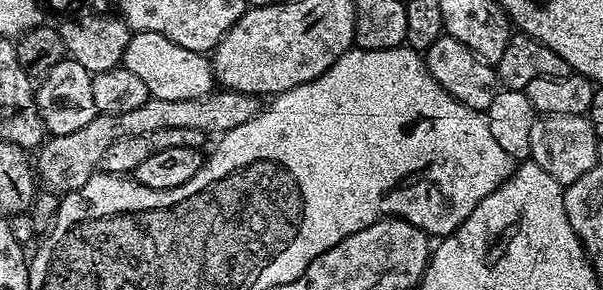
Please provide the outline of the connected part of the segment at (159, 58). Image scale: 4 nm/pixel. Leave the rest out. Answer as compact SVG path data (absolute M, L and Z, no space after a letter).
M134 32L130 37L121 67L132 70L144 86L148 86L151 97L180 102L182 99L200 99L213 93L216 88L214 69L203 53L184 50L176 46L164 34Z

